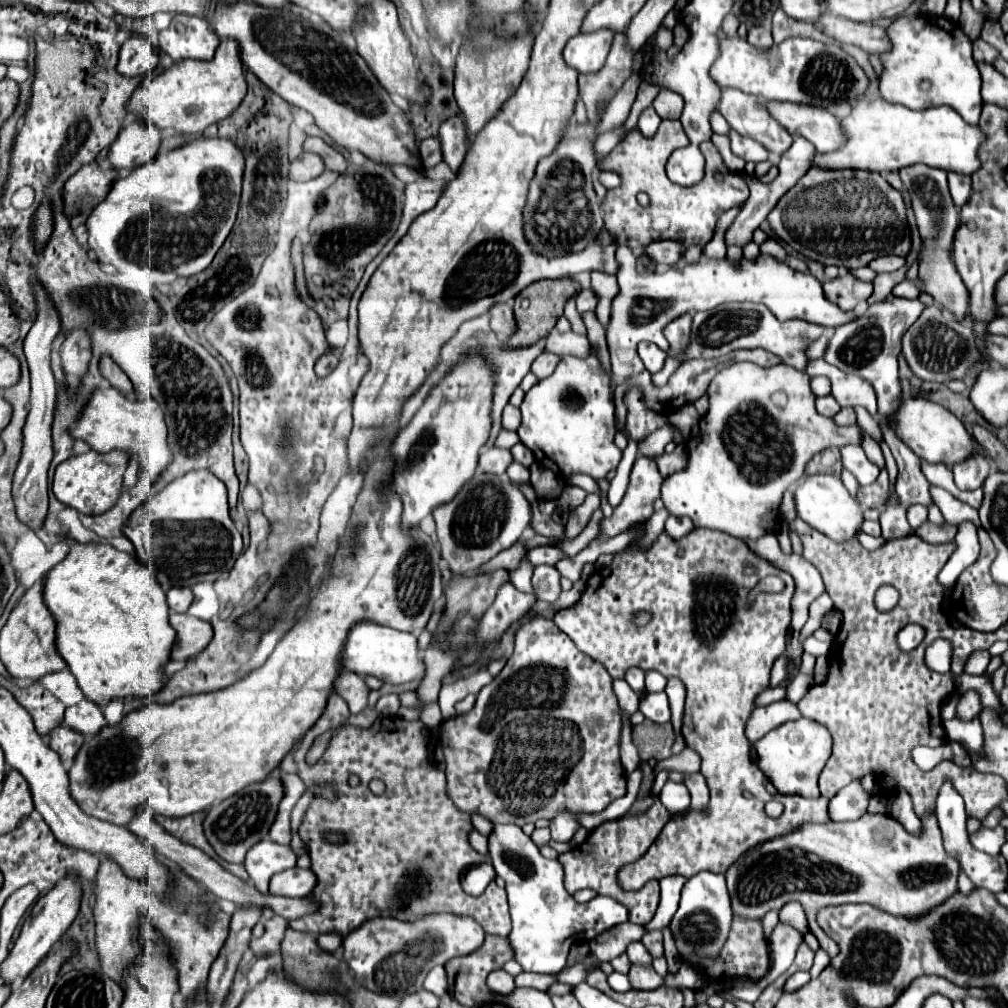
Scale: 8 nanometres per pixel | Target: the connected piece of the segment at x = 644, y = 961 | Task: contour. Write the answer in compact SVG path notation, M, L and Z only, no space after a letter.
M640 941L630 943L626 953L630 957L630 963L640 963L640 965L650 965L652 963L652 955L648 953L648 949Z

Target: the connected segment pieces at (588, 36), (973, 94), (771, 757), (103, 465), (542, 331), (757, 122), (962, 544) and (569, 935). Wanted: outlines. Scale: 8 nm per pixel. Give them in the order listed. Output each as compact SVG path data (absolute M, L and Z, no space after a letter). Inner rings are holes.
M600 29L598 33L580 33L564 47L564 61L578 73L598 73L604 67L614 33Z
M924 13L898 17L886 31L892 41L892 51L880 55L884 65L884 71L880 73L882 97L914 111L948 105L956 109L966 123L978 123L982 109L982 80L972 59L974 39L964 33L958 23Z
M800 717L796 721L786 721L778 729L764 735L760 741L754 743L756 763L768 781L776 787L782 795L800 795L806 799L818 799L818 775L826 765L830 751L832 751L832 737L830 733L812 719Z
M90 449L88 453L74 455L56 467L52 491L58 501L76 509L78 513L102 515L118 503L120 493L122 493L122 477L128 463L130 463L128 453L120 449L112 449L108 453L98 453Z
M546 279L546 281L536 281L534 285L526 287L526 289L516 297L516 305L514 305L516 331L510 335L510 339L504 343L504 347L506 347L506 349L522 349L522 347L534 345L534 343L540 341L542 337L546 337L546 335L554 329L558 317L562 315L564 303L566 303L574 293L578 293L578 291L580 291L580 287L578 287L578 283L574 283L572 279L566 279L566 281L550 281L550 279ZM522 299L528 299L528 301L530 301L528 309L522 309L522 307L520 307L520 301L522 301Z
M720 89L718 113L734 131L760 141L770 153L782 155L792 145L792 135L774 121L764 107L752 107L752 97L738 89Z
M972 521L960 523L954 541L956 541L958 549L948 559L948 563L944 565L944 569L938 573L938 581L942 583L942 587L946 591L952 589L952 585L956 583L958 575L966 569L966 565L972 565L976 561L978 551L980 551L980 547L978 547L978 535L976 535L976 525Z
M494 823L488 837L488 857L506 881L506 893L512 915L512 931L508 935L514 959L530 973L558 973L566 967L568 953L574 943L592 941L602 931L628 921L628 909L612 897L596 895L588 903L576 903L562 883L562 865L558 859L544 859L536 843L518 827Z

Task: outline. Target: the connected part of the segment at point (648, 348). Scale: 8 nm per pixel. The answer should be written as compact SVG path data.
M642 341L642 343L638 345L638 355L640 355L644 367L646 367L650 373L660 371L662 365L664 365L664 361L666 361L666 353L664 353L660 347L656 347L654 343L646 343L646 341Z

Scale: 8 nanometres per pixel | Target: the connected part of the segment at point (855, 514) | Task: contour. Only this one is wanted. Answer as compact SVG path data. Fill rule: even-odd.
M806 475L804 481L794 491L794 503L798 517L812 525L816 531L832 537L834 541L846 541L856 537L860 525L862 525L862 509L858 507L856 499L850 497L848 489L836 475Z

